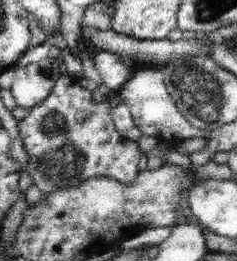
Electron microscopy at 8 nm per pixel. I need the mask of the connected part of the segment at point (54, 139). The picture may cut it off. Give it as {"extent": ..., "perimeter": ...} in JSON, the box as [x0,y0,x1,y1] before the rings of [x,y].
{"extent":[18,75,142,195],"perimeter":[[[61,75],[56,79],[54,83],[54,88],[51,90],[50,95],[42,101],[41,105],[36,105],[28,110],[28,115],[24,117],[21,121],[18,121],[19,136],[22,137],[23,148],[28,152],[28,168],[30,168],[30,176],[32,176],[34,184],[36,184],[37,189],[39,189],[40,195],[50,195],[54,191],[59,189],[72,189],[72,187],[77,186],[79,183],[85,182],[93,177],[106,177],[112,178],[122,182],[122,184],[130,185],[132,180],[138,175],[138,161],[142,157],[140,152],[140,147],[136,141],[131,141],[130,139],[125,139],[116,130],[115,124],[112,120],[112,112],[115,112],[122,108],[122,102],[118,97],[117,93],[112,93],[110,99],[103,99],[102,102],[96,101],[97,93],[92,93],[81,87],[79,79],[76,79],[70,75]]]}

